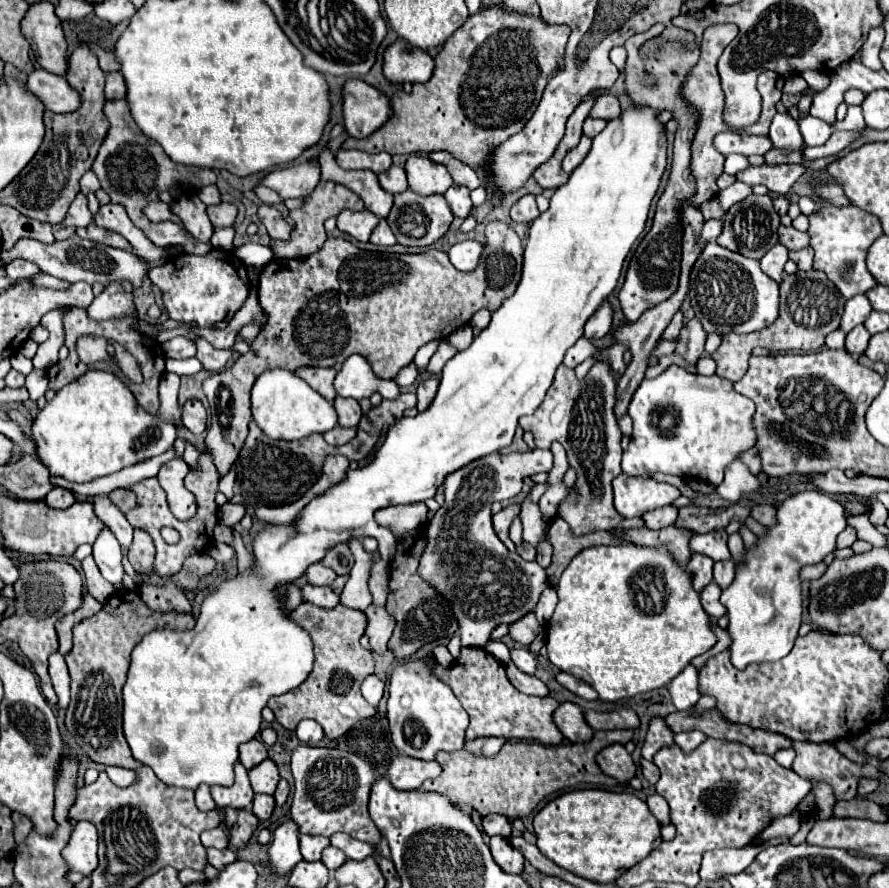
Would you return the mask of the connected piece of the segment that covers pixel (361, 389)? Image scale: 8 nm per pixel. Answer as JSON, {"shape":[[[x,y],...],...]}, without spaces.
{"shape":[[[351,355],[343,363],[343,369],[335,377],[335,389],[337,395],[353,399],[371,397],[373,393],[379,393],[385,399],[395,399],[399,395],[397,383],[377,377],[369,361],[365,361],[361,355]]]}

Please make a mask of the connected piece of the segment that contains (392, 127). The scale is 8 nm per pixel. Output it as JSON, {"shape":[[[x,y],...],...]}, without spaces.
{"shape":[[[499,3],[471,15],[465,25],[461,25],[461,29],[449,37],[435,57],[433,77],[427,83],[413,83],[411,93],[405,93],[403,89],[401,93],[393,93],[393,121],[383,125],[367,139],[349,137],[343,143],[343,149],[361,149],[367,153],[387,151],[391,155],[447,151],[473,167],[485,185],[485,171],[491,161],[491,151],[525,127],[537,109],[545,85],[563,69],[569,31],[571,29],[567,25],[549,25],[541,21],[541,17],[509,11]]]}

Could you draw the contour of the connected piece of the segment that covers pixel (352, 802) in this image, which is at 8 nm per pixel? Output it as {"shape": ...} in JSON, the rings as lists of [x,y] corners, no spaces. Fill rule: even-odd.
{"shape":[[[299,745],[291,755],[291,771],[295,779],[291,817],[297,821],[299,833],[331,837],[333,833],[343,831],[371,845],[381,841],[381,833],[367,813],[371,785],[377,781],[377,773],[367,761],[339,749]]]}

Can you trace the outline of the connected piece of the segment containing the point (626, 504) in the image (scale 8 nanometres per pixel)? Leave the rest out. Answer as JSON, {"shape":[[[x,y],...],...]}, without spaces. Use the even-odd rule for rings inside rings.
{"shape":[[[621,473],[613,479],[613,505],[623,517],[639,517],[641,513],[645,513],[649,509],[671,505],[679,495],[681,495],[681,491],[677,487],[673,487],[669,483],[657,483],[647,477],[629,477],[629,475]]]}

